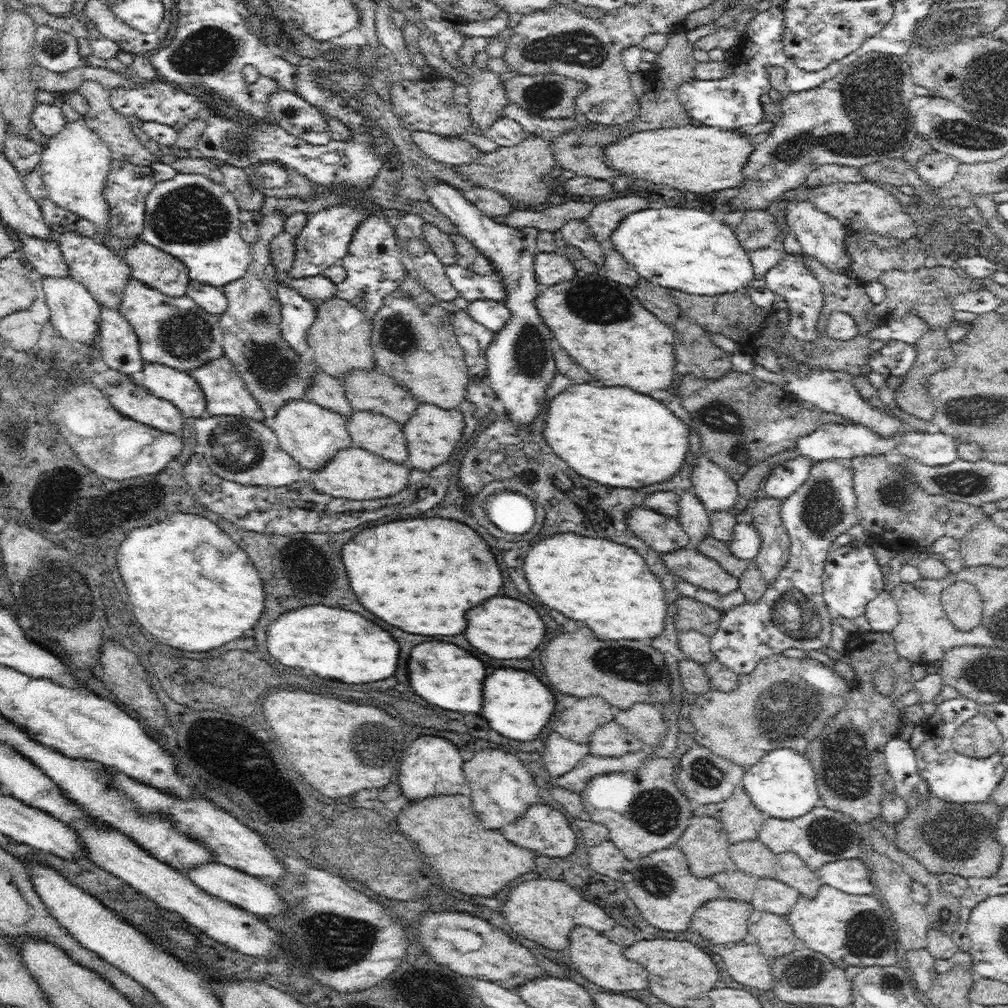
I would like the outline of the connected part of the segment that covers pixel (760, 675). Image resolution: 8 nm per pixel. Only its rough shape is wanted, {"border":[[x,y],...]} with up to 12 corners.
{"border":[[764,658],[686,708],[692,740],[749,769],[803,754],[848,683]]}

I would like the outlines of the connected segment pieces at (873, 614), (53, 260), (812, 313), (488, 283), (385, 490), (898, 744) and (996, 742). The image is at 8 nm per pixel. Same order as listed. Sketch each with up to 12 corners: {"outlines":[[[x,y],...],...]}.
{"outlines":[[[885,590],[868,602],[871,631],[891,633],[900,612]],[[15,233],[41,275],[70,275],[58,240]],[[802,255],[765,283],[787,302],[790,339],[813,342],[824,293]],[[457,262],[444,267],[459,296],[504,302],[502,276],[476,274]],[[352,446],[308,472],[318,492],[372,500],[400,492],[407,463]],[[909,741],[884,747],[887,771],[904,800],[922,779]],[[982,713],[958,726],[953,747],[987,757],[1003,745],[996,724]]]}

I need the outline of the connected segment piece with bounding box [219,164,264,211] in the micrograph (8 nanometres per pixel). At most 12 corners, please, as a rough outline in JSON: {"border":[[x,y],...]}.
{"border":[[219,166],[240,210],[258,211],[263,194],[237,166]]}

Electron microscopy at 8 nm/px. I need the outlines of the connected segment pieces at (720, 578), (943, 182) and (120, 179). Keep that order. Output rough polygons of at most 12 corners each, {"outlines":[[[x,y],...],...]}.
{"outlines":[[[691,546],[661,553],[679,579],[720,597],[739,588]],[[935,151],[916,171],[927,188],[948,187],[959,171],[953,156]],[[110,161],[101,194],[114,239],[143,231],[146,195],[178,172]]]}

